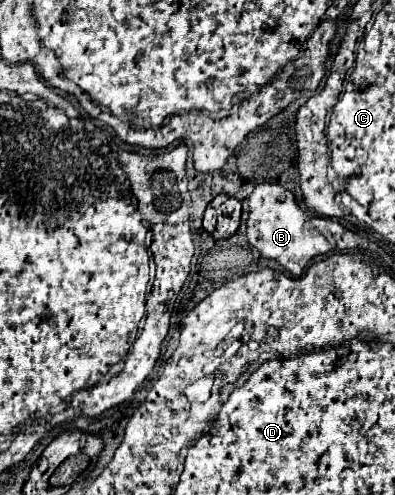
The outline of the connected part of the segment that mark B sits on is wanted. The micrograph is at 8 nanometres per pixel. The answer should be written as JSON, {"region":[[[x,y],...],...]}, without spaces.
{"region":[[[262,182],[254,188],[254,192],[248,198],[250,216],[248,216],[248,242],[258,248],[266,258],[278,260],[290,274],[300,276],[306,268],[306,264],[318,256],[328,252],[342,252],[342,250],[364,250],[368,246],[368,240],[362,238],[358,232],[352,232],[344,228],[340,222],[322,218],[322,216],[310,216],[304,212],[296,200],[294,194],[282,188],[280,184]]]}

